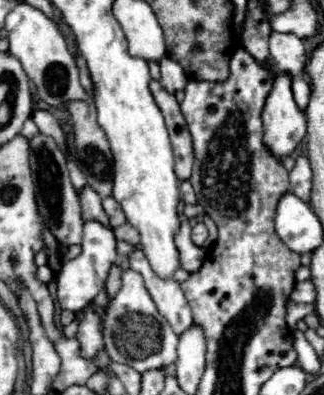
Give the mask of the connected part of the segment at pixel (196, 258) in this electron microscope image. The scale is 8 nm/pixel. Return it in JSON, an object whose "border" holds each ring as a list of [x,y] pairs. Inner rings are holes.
{"border":[[[187,221],[181,223],[181,227],[175,235],[175,245],[177,245],[177,251],[179,251],[181,269],[185,269],[189,273],[197,271],[201,267],[203,259],[205,259],[205,251],[191,241],[191,225]]]}

